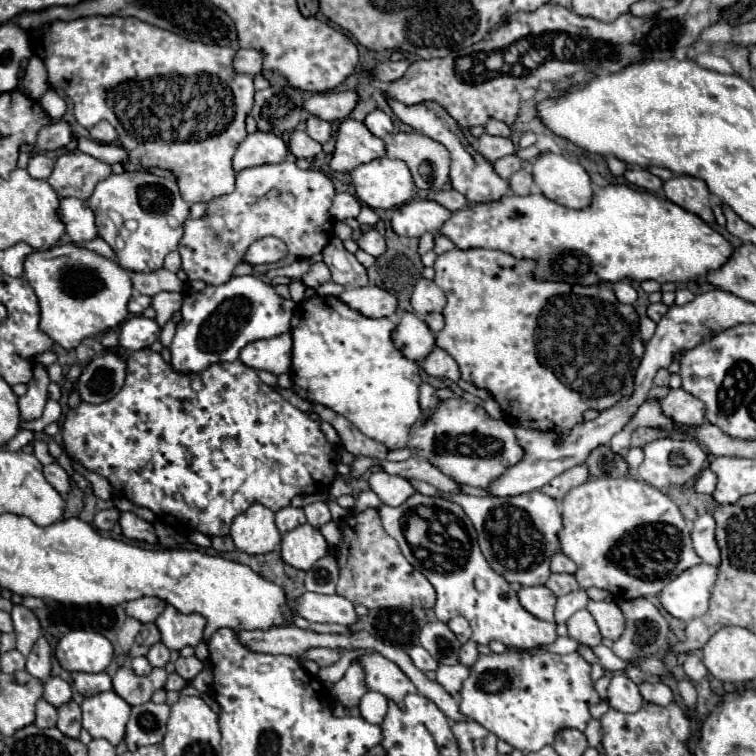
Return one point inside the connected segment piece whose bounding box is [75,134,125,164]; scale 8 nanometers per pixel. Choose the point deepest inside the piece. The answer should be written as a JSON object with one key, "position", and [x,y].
{"position":[111,153]}

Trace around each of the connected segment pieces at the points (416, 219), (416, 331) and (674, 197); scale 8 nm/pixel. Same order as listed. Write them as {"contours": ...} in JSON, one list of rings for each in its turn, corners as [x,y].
{"contours":[[[[411,198],[403,206],[395,208],[391,216],[391,228],[399,236],[415,236],[419,238],[425,232],[435,232],[443,226],[445,218],[449,218],[449,210],[437,202]]],[[[403,312],[391,332],[395,348],[409,360],[421,362],[433,348],[433,332],[413,312]]],[[[675,176],[663,184],[663,192],[667,200],[699,216],[703,222],[707,224],[715,222],[715,216],[709,206],[709,190],[703,180],[693,176]]]]}

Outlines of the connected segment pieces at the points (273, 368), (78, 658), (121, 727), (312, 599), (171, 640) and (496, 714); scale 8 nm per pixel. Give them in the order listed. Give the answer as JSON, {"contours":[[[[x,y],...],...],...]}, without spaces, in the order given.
{"contours":[[[[291,334],[251,342],[241,350],[239,360],[253,370],[267,370],[281,376],[291,370]]],[[[71,630],[57,642],[55,658],[67,672],[103,672],[113,658],[113,646],[99,632]]],[[[113,690],[85,698],[81,710],[83,710],[83,728],[93,738],[105,738],[113,746],[117,746],[123,740],[131,706]]],[[[305,592],[301,600],[295,602],[295,612],[309,622],[327,622],[343,626],[353,626],[359,618],[355,606],[347,598],[341,598],[337,594],[323,596]]],[[[165,606],[163,614],[155,620],[155,626],[161,632],[161,642],[169,650],[181,650],[201,642],[205,618],[201,618],[201,614],[181,614],[173,610],[173,606]]],[[[543,650],[479,656],[471,666],[469,678],[463,682],[463,698],[459,696],[459,710],[469,720],[479,722],[523,754],[537,752],[553,744],[555,734],[563,728],[585,730],[591,718],[589,708],[599,702],[591,682],[591,666],[577,652],[559,656]]]]}

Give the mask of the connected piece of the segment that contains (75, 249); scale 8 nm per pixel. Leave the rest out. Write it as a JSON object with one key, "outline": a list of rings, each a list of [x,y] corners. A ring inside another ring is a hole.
{"outline":[[[61,244],[47,252],[31,252],[25,260],[25,278],[29,280],[31,288],[35,290],[41,306],[41,320],[39,330],[43,330],[51,340],[65,350],[73,350],[79,346],[83,338],[97,336],[109,328],[117,328],[127,318],[127,302],[131,298],[131,280],[129,272],[121,268],[115,260],[109,260],[97,252],[91,252],[83,246],[75,244]],[[69,268],[75,268],[79,276],[85,276],[83,288],[85,292],[93,292],[93,296],[85,296],[81,292],[81,286],[73,284],[73,274],[65,278],[63,290],[63,274],[69,272]],[[99,280],[103,286],[99,288]]]}

